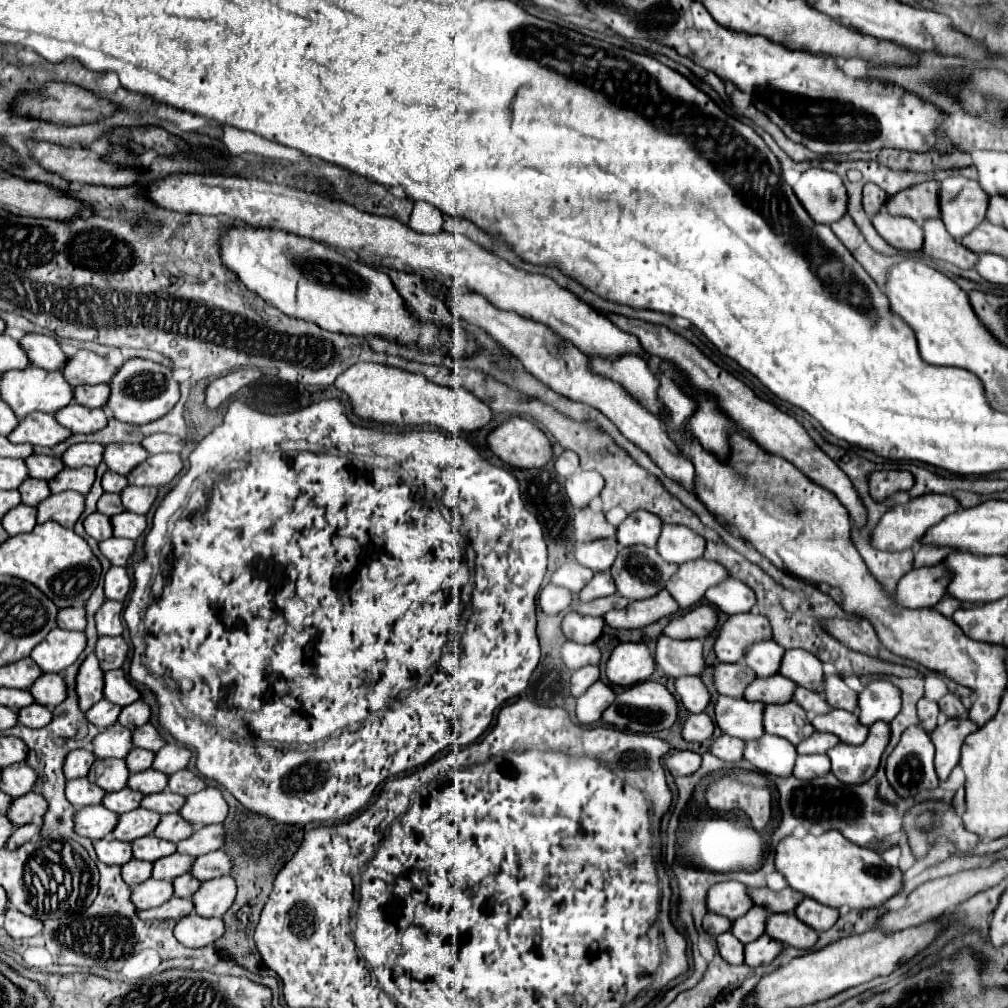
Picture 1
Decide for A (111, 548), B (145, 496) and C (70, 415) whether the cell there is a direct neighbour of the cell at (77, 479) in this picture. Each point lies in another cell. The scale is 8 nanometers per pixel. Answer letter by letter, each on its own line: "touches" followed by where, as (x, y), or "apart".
A: apart
B: apart
C: apart

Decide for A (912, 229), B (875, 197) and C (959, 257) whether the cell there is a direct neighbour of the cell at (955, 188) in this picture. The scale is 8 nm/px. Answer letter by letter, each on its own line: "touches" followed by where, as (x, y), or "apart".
A: apart
B: apart
C: touches (947, 230)

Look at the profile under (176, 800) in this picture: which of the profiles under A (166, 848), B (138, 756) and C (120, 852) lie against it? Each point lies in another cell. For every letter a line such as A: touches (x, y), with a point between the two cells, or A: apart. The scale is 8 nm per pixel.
A: apart
B: apart
C: apart

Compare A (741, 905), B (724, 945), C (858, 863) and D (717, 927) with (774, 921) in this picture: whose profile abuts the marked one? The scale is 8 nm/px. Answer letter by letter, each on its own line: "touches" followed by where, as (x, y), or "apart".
A: apart
B: apart
C: apart
D: apart

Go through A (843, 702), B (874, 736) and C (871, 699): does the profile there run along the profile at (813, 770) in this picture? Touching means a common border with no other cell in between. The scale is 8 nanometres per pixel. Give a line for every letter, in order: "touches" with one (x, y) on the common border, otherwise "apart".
A: apart
B: touches (829, 761)
C: apart

